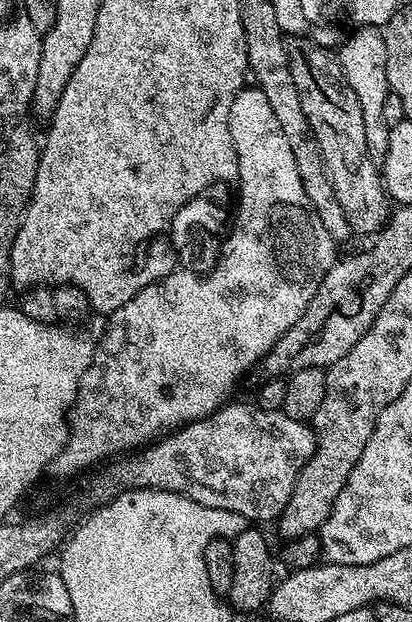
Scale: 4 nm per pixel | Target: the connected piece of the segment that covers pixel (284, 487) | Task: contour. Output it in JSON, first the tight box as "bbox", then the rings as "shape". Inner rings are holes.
{"bbox":[77,401,314,524],"shape":[[[230,401],[207,417],[170,430],[156,441],[132,453],[122,454],[106,462],[97,469],[102,471],[94,470],[92,472],[94,475],[82,485],[81,492],[77,495],[77,507],[85,511],[84,513],[89,513],[110,503],[115,496],[122,495],[124,491],[154,487],[160,491],[179,493],[182,497],[195,501],[199,507],[239,513],[246,521],[261,524],[269,523],[273,519],[274,522],[287,505],[299,473],[313,456],[314,446],[313,428],[308,422],[287,417],[282,410],[258,407],[253,401],[249,403]]]}

